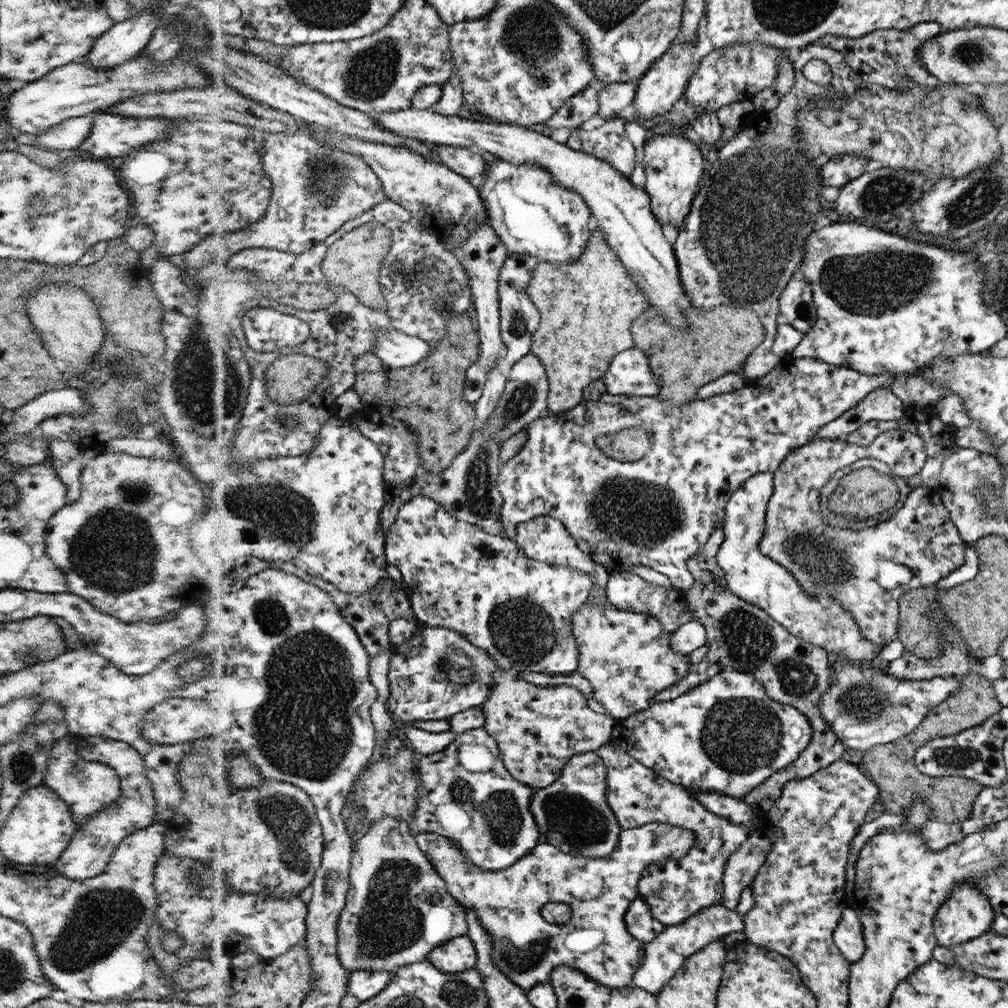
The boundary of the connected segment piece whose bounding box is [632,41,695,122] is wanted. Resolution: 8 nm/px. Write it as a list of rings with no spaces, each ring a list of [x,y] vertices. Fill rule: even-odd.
[[[674,41],[669,50],[653,66],[645,71],[637,80],[636,95],[632,100],[632,106],[635,109],[633,114],[634,121],[637,118],[653,118],[657,114],[667,112],[671,104],[684,94],[685,84],[688,84],[689,70],[691,70],[691,56],[695,50],[695,42],[681,43]]]

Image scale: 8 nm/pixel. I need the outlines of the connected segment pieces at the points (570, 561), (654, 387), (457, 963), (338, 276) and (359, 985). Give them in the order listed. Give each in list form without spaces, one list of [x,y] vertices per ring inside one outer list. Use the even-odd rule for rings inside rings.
[[[535,516],[524,523],[519,523],[517,536],[514,534],[512,540],[515,541],[517,548],[523,551],[527,558],[540,560],[545,564],[552,564],[553,566],[568,566],[569,568],[580,570],[591,577],[596,572],[594,567],[596,563],[583,551],[577,549],[577,542],[573,541],[573,537],[569,535],[568,530],[564,528],[560,520],[545,516]]]
[[[635,346],[612,356],[602,382],[607,393],[634,397],[655,397],[660,387],[650,374],[645,355]]]
[[[465,934],[429,952],[428,960],[441,972],[460,973],[474,968],[476,954],[471,939]]]
[[[377,221],[363,224],[345,234],[343,238],[329,247],[326,257],[323,259],[322,272],[334,283],[347,288],[347,291],[365,306],[384,309],[388,304],[378,282],[382,275],[383,259],[387,256],[392,244],[393,235],[385,225]]]
[[[352,971],[349,989],[360,1002],[375,998],[393,980],[394,971]]]

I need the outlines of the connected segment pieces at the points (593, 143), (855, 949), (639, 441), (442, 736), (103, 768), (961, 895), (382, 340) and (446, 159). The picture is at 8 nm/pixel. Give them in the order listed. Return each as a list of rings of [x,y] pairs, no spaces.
[[[613,116],[605,119],[599,128],[593,130],[572,130],[566,144],[569,148],[611,164],[622,176],[628,178],[636,166],[636,150],[623,131],[624,120]]]
[[[850,903],[841,913],[841,918],[832,932],[832,940],[850,964],[858,962],[864,954],[863,925]]]
[[[633,425],[630,429],[596,438],[597,448],[613,460],[635,462],[651,450],[651,432],[645,426]]]
[[[404,722],[403,726],[407,736],[406,743],[418,756],[442,752],[458,737],[458,734],[451,730],[442,733],[429,732],[415,728],[411,722]]]
[[[71,734],[60,738],[47,755],[45,774],[42,784],[48,786],[65,801],[69,807],[72,821],[78,829],[83,826],[98,810],[115,802],[120,795],[120,784],[116,772],[107,764],[84,761],[77,755],[78,738]]]
[[[960,882],[945,902],[938,908],[935,916],[936,946],[949,949],[954,944],[961,944],[972,939],[977,939],[991,928],[994,914],[992,905],[970,882]]]
[[[381,329],[374,342],[374,353],[387,367],[405,368],[420,363],[432,352],[432,345],[402,330]]]
[[[433,144],[434,152],[438,154],[439,161],[448,165],[461,176],[471,178],[481,176],[486,169],[486,162],[479,154],[473,154],[467,148],[451,146],[448,144]]]

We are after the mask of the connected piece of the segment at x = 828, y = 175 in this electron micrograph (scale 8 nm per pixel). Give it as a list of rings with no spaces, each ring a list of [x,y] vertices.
[[[851,153],[833,156],[821,166],[822,183],[840,189],[848,181],[863,175],[867,162],[866,158],[856,157]]]

